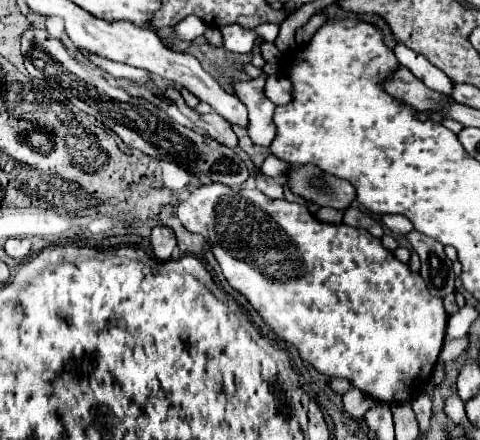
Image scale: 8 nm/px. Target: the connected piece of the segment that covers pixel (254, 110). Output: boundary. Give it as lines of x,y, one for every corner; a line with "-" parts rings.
263,74
234,85
238,99
248,107
248,135
256,145
262,147
270,147
276,137
276,125
272,121
276,105
264,95
267,77

